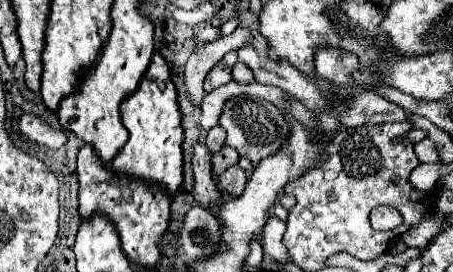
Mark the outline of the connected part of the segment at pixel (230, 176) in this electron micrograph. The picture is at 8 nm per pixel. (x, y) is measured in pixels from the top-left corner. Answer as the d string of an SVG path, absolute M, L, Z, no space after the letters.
M230 166L228 170L224 170L224 174L218 176L218 188L222 192L226 192L232 198L238 198L244 192L246 186L246 174L240 166Z

